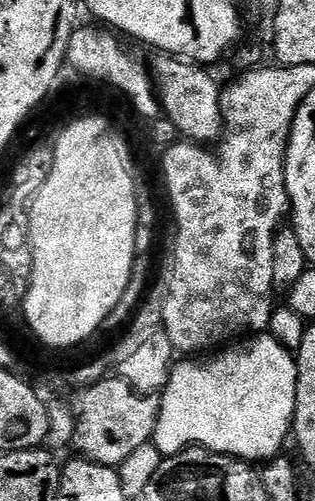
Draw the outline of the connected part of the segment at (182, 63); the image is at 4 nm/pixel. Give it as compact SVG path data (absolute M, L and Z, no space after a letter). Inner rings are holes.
M162 53L157 58L152 66L152 82L165 118L170 119L183 140L199 145L213 144L222 131L222 101L217 81L206 72L209 70L181 57Z

